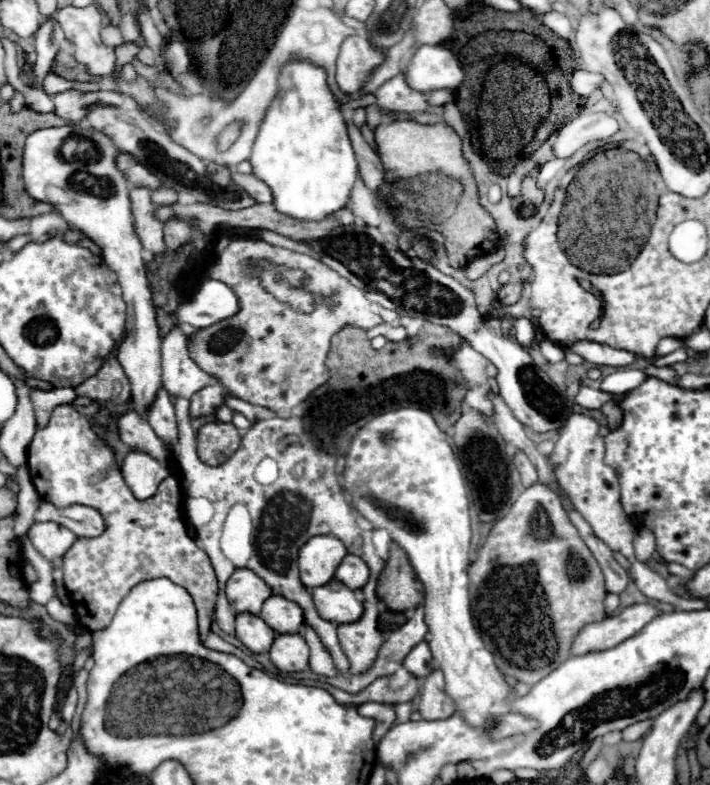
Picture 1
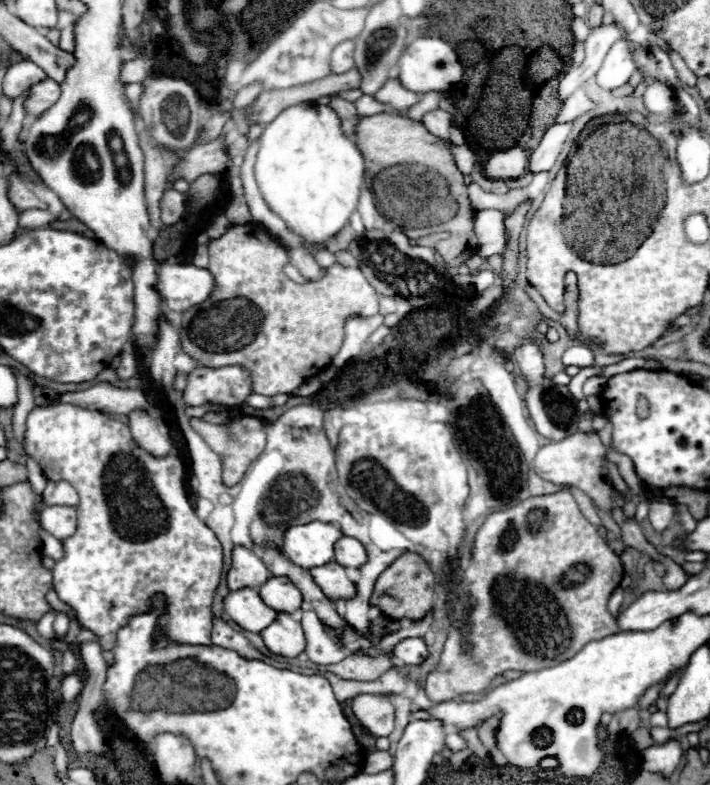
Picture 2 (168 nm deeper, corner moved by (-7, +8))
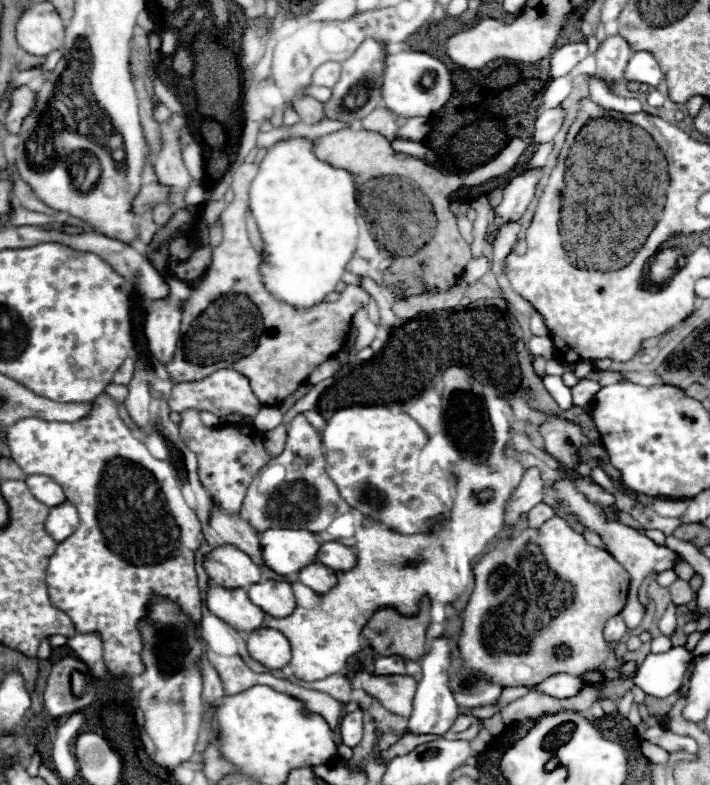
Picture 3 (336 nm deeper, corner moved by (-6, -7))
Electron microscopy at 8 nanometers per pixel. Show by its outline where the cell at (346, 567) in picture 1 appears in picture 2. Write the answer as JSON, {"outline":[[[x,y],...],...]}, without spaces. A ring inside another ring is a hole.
{"outline":[[[340,537],[334,547],[334,559],[342,567],[354,567],[360,569],[366,563],[366,549],[358,539],[352,537]]]}

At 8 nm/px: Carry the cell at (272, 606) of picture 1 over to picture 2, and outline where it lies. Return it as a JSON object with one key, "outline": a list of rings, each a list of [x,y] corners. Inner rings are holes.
{"outline":[[[270,577],[260,587],[260,597],[278,613],[294,613],[302,607],[302,595],[288,577]]]}

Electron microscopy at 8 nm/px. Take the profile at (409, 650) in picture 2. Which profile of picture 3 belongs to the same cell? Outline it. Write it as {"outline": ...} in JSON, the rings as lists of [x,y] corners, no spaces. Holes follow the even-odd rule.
{"outline":[[[379,656],[373,662],[375,676],[387,676],[387,674],[405,674],[405,660],[399,656]]]}

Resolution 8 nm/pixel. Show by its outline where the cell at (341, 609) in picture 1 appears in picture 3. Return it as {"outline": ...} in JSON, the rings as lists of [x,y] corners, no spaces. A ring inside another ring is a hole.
{"outline":[[[313,562],[307,564],[305,568],[301,568],[301,572],[297,572],[297,580],[301,580],[305,586],[309,586],[311,590],[323,594],[329,588],[333,588],[337,584],[337,576],[331,568],[325,568],[321,562]]]}

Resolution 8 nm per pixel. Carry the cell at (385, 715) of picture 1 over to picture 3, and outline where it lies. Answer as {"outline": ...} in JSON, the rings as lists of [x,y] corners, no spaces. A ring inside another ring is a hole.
{"outline":[[[357,708],[349,714],[345,714],[341,720],[339,732],[341,732],[345,746],[349,746],[349,748],[357,746],[361,742],[361,736],[363,736],[363,710]]]}

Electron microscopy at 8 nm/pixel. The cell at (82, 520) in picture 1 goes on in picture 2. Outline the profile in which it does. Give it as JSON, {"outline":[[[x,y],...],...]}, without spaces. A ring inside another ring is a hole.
{"outline":[[[48,481],[44,493],[44,505],[70,505],[70,507],[78,507],[78,493],[76,489],[62,481],[62,483],[54,483],[54,481]]]}

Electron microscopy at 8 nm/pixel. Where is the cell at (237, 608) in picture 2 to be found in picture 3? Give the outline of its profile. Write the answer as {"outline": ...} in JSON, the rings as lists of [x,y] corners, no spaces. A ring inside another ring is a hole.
{"outline":[[[209,580],[205,602],[217,618],[225,620],[235,630],[253,632],[263,626],[265,612],[249,600],[243,588],[221,588],[219,584],[213,584],[213,580]]]}

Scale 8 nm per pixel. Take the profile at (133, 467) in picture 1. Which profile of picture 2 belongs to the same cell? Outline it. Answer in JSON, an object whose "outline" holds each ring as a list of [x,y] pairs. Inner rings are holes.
{"outline":[[[136,411],[128,415],[128,427],[138,447],[146,449],[146,453],[150,453],[152,457],[170,455],[172,449],[170,431],[160,417]]]}

